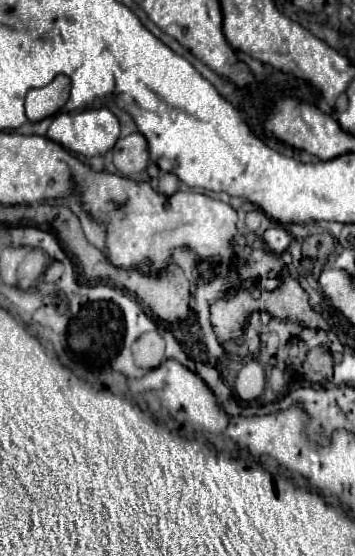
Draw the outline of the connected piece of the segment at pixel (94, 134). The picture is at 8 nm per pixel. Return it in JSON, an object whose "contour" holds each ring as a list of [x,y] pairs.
{"contour":[[[105,106],[103,108],[89,108],[83,112],[61,112],[53,118],[53,122],[47,130],[47,138],[61,144],[65,150],[75,152],[75,154],[83,154],[87,158],[103,156],[105,152],[109,152],[115,146],[115,142],[119,138],[119,120]]]}

